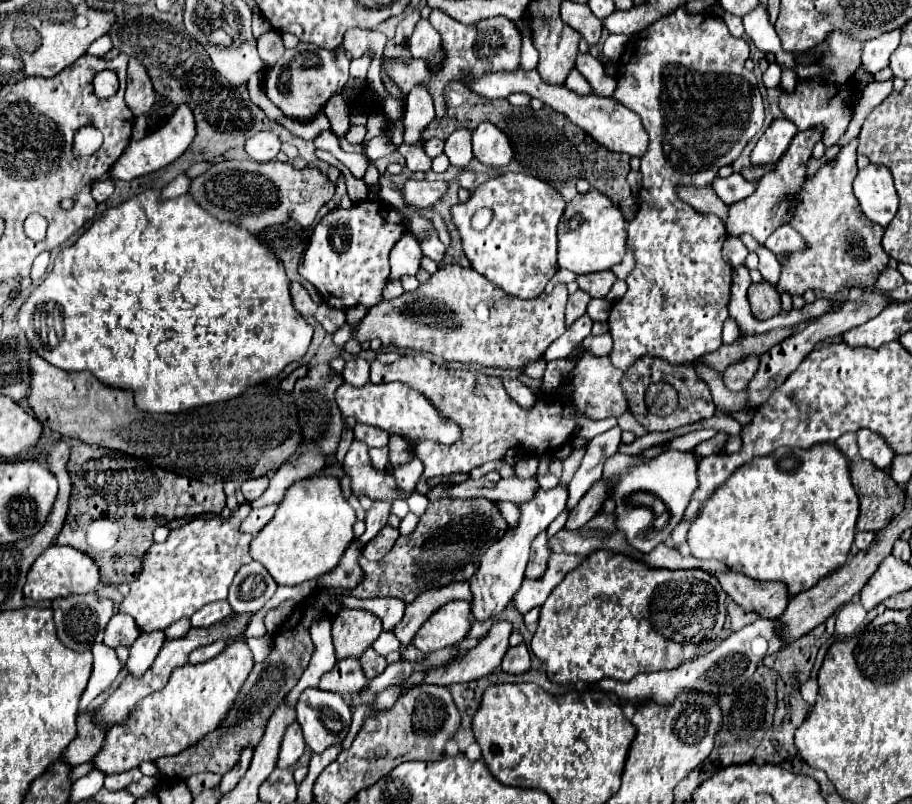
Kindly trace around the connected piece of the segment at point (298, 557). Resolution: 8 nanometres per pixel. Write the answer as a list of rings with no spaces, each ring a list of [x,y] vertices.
[[[314,475],[308,479],[296,481],[286,489],[284,499],[278,505],[276,517],[272,517],[272,521],[264,525],[264,529],[252,539],[250,555],[252,559],[260,561],[268,569],[268,573],[274,577],[278,585],[300,585],[308,579],[318,579],[320,575],[330,573],[340,563],[344,551],[354,539],[354,533],[352,533],[354,523],[356,523],[356,513],[346,501],[346,497],[342,495],[340,481],[328,475]]]

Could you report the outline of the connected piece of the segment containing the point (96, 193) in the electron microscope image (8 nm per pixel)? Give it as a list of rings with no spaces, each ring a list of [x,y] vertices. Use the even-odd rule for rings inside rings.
[[[96,181],[94,183],[94,187],[92,187],[92,197],[98,201],[98,203],[102,203],[102,201],[106,201],[110,195],[114,193],[114,181]]]

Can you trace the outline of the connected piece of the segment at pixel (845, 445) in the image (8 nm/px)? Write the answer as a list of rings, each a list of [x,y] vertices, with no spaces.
[[[848,432],[844,437],[836,441],[836,447],[844,453],[846,459],[854,459],[858,455],[858,444],[856,432]]]

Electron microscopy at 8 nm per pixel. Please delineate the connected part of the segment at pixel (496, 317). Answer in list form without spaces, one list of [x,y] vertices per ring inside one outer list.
[[[448,263],[416,291],[368,309],[366,317],[360,319],[356,327],[344,323],[332,333],[332,341],[342,347],[350,339],[358,343],[380,339],[382,345],[430,351],[444,361],[522,371],[528,361],[542,357],[544,349],[566,331],[564,317],[568,296],[566,284],[559,283],[551,293],[542,293],[536,299],[508,297],[474,269]]]

